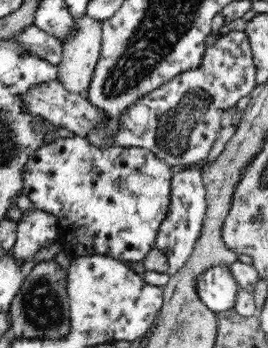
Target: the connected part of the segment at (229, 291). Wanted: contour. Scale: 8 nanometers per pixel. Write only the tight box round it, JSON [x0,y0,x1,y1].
[194,265,240,313]

